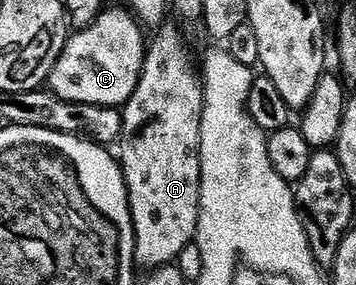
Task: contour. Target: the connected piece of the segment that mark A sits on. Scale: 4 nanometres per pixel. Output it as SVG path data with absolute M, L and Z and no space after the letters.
M171 25L157 28L158 35L149 44L142 76L136 85L136 93L121 108L122 137L120 166L126 179L130 198L130 216L134 226L134 262L139 268L153 269L171 266L184 253L189 243L195 242L200 217L200 193L202 192L202 170L198 146L202 124L202 80L196 63L190 60L182 35Z

